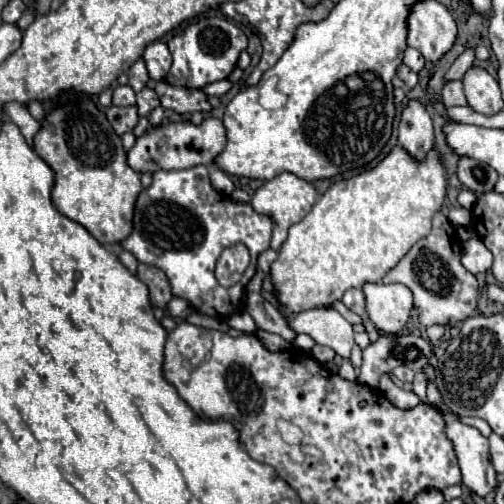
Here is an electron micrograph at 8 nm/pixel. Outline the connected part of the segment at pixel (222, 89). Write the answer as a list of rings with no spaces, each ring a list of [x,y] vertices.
[[[225,78],[225,80],[221,80],[221,82],[213,82],[213,84],[205,86],[203,90],[205,90],[209,96],[223,96],[223,94],[227,94],[231,88],[233,88],[233,82]]]

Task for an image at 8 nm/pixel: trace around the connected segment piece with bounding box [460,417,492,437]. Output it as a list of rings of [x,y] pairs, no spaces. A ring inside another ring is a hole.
[[[460,417],[460,421],[466,425],[476,427],[485,437],[489,437],[492,433],[492,429],[489,424],[481,418]]]

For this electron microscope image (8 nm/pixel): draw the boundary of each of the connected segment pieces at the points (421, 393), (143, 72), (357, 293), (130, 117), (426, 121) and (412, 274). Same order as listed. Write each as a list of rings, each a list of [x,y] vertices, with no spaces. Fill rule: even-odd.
[[[419,370],[419,372],[415,374],[413,392],[415,392],[423,402],[427,402],[427,372],[425,372],[425,370]]]
[[[139,58],[131,68],[129,68],[129,86],[135,90],[135,92],[141,92],[145,86],[147,86],[147,68],[145,68],[145,62]]]
[[[351,288],[345,292],[343,300],[341,300],[349,310],[353,310],[359,316],[365,316],[365,294],[361,288]]]
[[[111,106],[107,108],[107,118],[113,126],[113,130],[117,130],[117,134],[125,134],[125,132],[133,132],[133,128],[139,122],[139,114],[137,114],[137,106]]]
[[[411,100],[407,102],[401,122],[399,122],[399,144],[415,158],[425,160],[427,154],[435,148],[433,122],[425,106]]]
[[[437,212],[433,216],[433,230],[429,236],[421,238],[395,268],[391,268],[383,282],[385,284],[405,284],[415,296],[415,312],[421,326],[433,324],[461,324],[465,318],[471,318],[477,312],[477,290],[479,284],[471,272],[467,272],[461,262],[461,238],[455,226]]]

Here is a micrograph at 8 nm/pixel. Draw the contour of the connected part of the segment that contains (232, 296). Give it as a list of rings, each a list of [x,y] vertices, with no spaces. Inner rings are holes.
[[[207,166],[177,172],[157,170],[151,186],[145,188],[135,202],[133,232],[121,242],[121,248],[131,252],[139,262],[161,268],[171,284],[173,296],[185,298],[203,314],[229,318],[241,306],[243,288],[255,272],[257,256],[269,248],[271,228],[271,218],[257,214],[251,204],[221,196],[209,182]],[[237,242],[243,242],[251,250],[251,266],[245,272],[247,282],[239,282],[231,290],[215,280],[213,270],[221,252]]]

